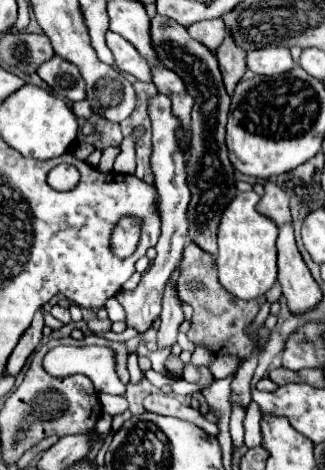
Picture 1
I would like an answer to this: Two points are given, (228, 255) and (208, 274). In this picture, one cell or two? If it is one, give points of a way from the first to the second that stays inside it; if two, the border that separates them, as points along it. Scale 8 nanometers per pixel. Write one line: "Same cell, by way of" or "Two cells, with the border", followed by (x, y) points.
Two cells, with the border (215, 257), (219, 270), (220, 284), (230, 294), (242, 300), (265, 297)

